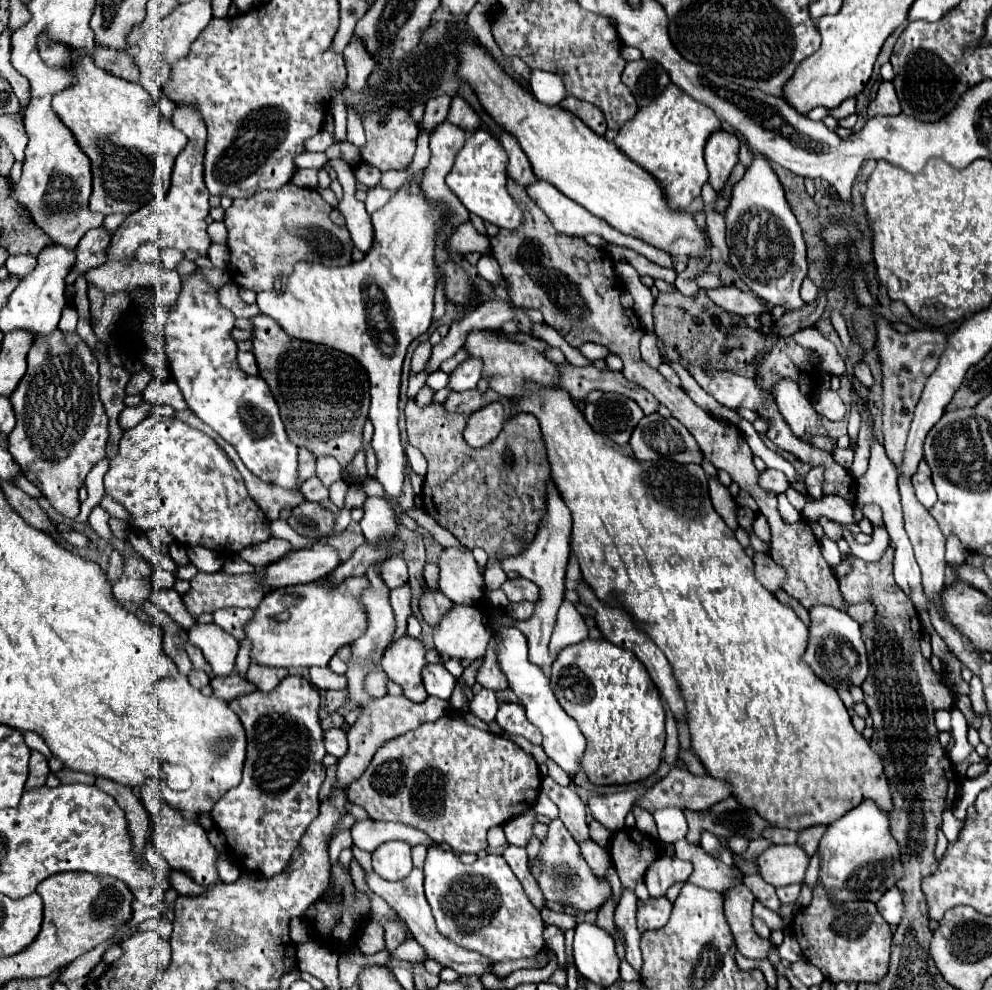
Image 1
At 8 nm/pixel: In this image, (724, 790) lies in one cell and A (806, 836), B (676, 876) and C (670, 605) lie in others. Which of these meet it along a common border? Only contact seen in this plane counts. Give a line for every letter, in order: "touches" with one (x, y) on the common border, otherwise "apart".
A: apart
B: apart
C: touches (724, 779)

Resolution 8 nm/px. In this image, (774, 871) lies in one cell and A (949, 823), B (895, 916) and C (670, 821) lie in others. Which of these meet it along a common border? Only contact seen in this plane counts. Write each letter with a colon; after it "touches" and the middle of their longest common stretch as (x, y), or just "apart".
A: apart
B: apart
C: apart

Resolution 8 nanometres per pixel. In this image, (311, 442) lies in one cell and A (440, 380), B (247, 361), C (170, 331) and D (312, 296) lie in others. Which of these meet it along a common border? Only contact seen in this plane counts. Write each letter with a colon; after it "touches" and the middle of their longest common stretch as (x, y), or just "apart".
A: apart
B: touches (256, 361)
C: touches (278, 409)
D: touches (330, 347)

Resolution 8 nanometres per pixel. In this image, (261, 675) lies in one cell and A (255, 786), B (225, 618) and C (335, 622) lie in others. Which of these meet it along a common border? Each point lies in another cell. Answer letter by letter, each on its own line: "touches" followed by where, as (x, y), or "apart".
A: touches (274, 688)
B: apart
C: touches (269, 667)

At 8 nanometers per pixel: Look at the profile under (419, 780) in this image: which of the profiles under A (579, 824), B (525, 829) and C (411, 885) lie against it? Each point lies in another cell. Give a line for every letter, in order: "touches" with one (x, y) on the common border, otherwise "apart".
A: touches (540, 784)
B: touches (517, 814)
C: apart

